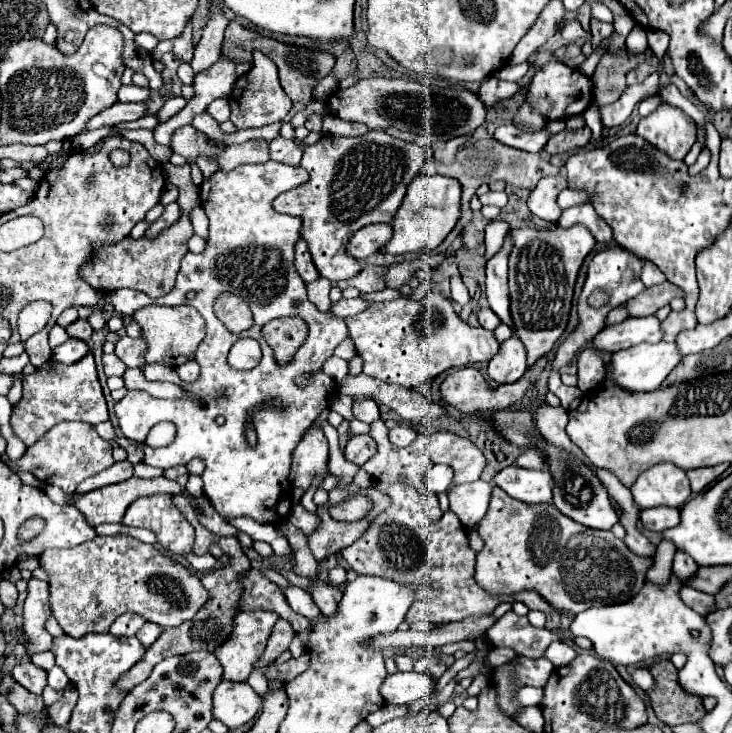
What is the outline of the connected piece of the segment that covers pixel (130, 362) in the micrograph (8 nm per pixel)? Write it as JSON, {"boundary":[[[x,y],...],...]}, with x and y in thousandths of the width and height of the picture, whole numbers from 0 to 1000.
{"boundary":[[[167,458],[161,467],[158,467],[158,477],[156,483],[178,502],[189,502],[189,499],[197,499],[197,464],[191,461],[178,461],[178,458]]]}

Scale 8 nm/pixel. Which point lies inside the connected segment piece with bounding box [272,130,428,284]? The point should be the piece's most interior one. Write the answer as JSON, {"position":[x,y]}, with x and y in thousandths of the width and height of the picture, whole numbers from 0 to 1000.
{"position":[484,248]}

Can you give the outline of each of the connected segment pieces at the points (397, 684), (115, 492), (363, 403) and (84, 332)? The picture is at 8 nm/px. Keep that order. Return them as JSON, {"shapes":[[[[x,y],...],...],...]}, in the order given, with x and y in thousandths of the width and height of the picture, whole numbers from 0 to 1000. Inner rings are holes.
{"shapes":[[[[541,917],[530,922],[522,936],[519,947],[527,955],[527,960],[560,960],[566,955],[574,955],[587,947],[590,928],[574,917]]],[[[216,649],[216,652],[208,652],[208,655],[194,655],[194,652],[175,652],[169,658],[161,658],[161,660],[148,660],[142,666],[134,666],[128,671],[120,671],[120,674],[112,674],[112,677],[104,677],[98,682],[98,688],[115,701],[117,712],[128,720],[134,715],[142,715],[142,712],[164,712],[172,693],[180,688],[180,682],[191,679],[191,677],[205,677],[205,674],[257,674],[251,663],[246,663],[243,658],[238,655],[227,655],[224,649]]],[[[492,546],[492,548],[484,548],[481,551],[481,565],[486,573],[492,576],[514,576],[519,570],[519,562],[516,562],[516,551],[511,546]]],[[[107,434],[104,439],[98,439],[98,442],[90,447],[90,453],[93,453],[96,461],[109,461],[109,464],[120,467],[123,458],[126,458],[126,445],[120,442],[120,437]]]]}

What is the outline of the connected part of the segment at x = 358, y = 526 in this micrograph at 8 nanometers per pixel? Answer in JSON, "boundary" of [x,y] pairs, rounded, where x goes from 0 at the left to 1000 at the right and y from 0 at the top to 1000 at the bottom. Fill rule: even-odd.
{"boundary":[[[484,658],[475,660],[475,663],[462,663],[459,668],[451,668],[448,671],[448,685],[434,690],[434,704],[437,704],[437,718],[434,723],[426,726],[426,731],[421,731],[421,742],[423,742],[423,750],[429,756],[429,761],[434,767],[445,764],[451,756],[459,756],[464,748],[473,748],[478,745],[481,739],[486,739],[492,734],[492,729],[497,729],[497,723],[503,723],[503,718],[508,715],[508,709],[514,707],[514,701],[525,698],[525,693],[533,688],[530,677],[525,679],[516,679],[516,671],[505,663],[505,666],[489,666]],[[473,668],[484,668],[484,671],[497,671],[500,677],[508,679],[511,685],[511,696],[500,704],[497,712],[459,712],[451,707],[451,701],[445,698],[454,688],[464,685],[470,677],[475,677]]]}

